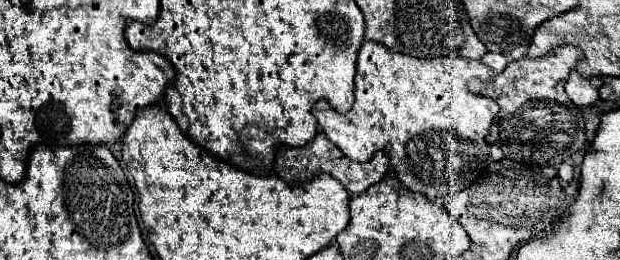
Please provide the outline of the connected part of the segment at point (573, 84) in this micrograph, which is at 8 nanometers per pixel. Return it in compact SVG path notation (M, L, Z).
M572 70L570 80L566 82L566 94L576 106L590 106L598 102L598 90L600 90L600 78L582 78L576 70Z

